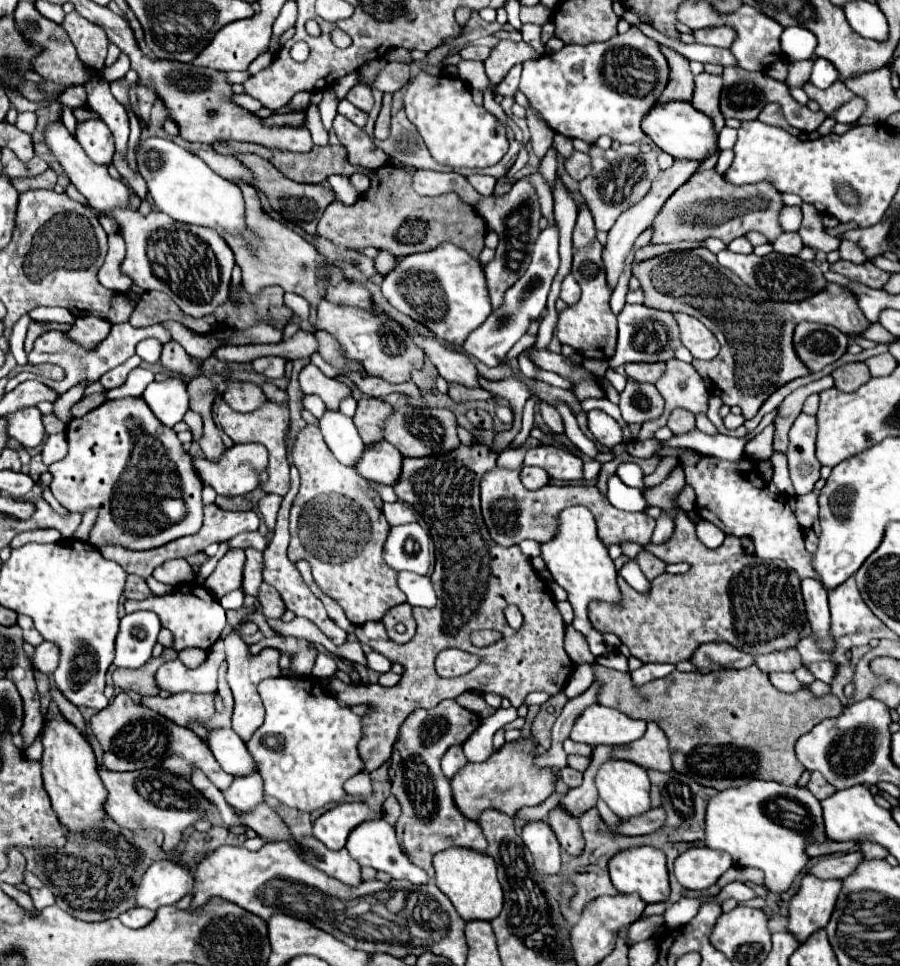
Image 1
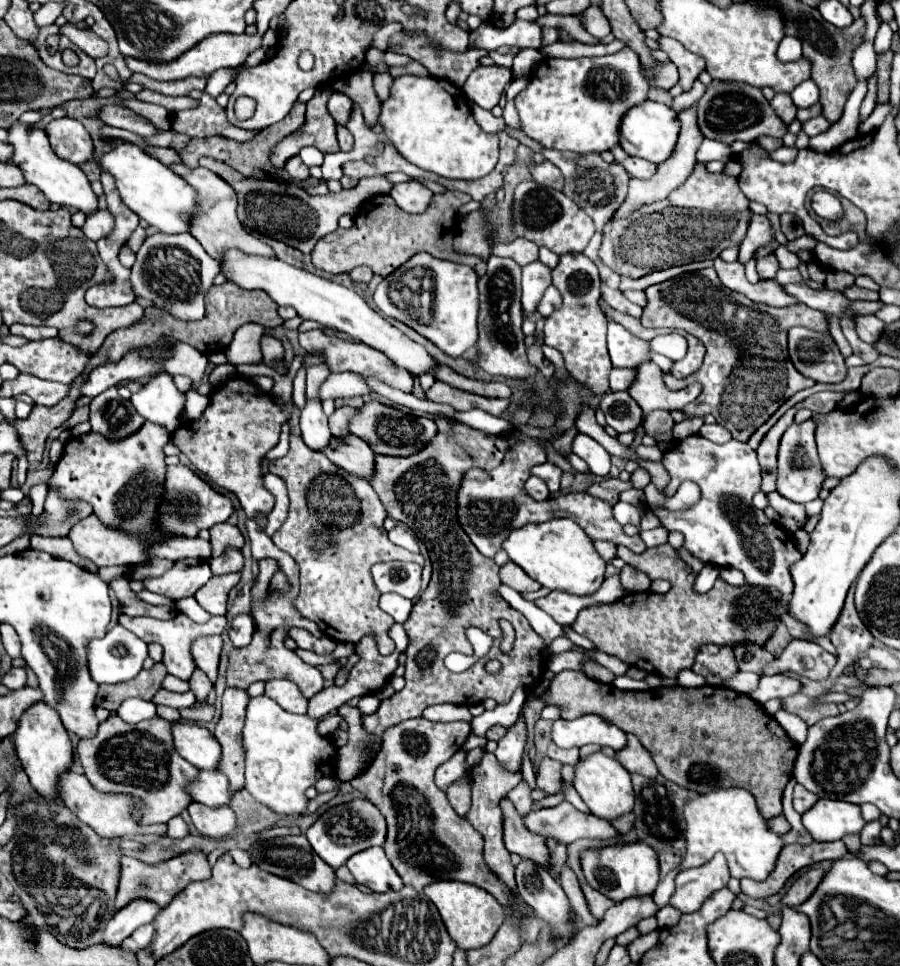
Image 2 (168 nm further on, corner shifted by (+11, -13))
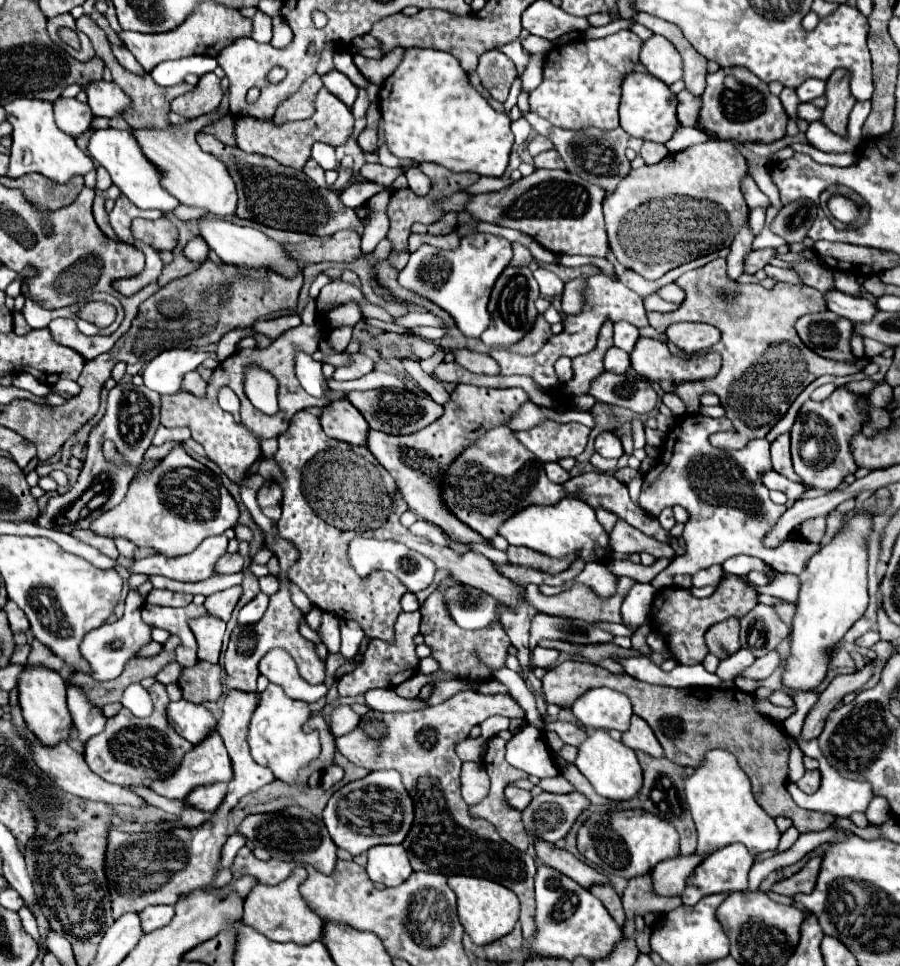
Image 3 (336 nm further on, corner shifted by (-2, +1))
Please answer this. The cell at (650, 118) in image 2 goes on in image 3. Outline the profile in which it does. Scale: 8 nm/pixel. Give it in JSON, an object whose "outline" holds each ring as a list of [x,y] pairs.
{"outline":[[[630,72],[622,78],[622,96],[620,96],[620,126],[634,138],[666,144],[676,130],[676,96],[668,90],[664,82],[650,74]]]}

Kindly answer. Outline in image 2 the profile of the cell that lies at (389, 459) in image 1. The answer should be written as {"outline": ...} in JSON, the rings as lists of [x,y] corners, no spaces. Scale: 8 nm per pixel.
{"outline":[[[349,436],[349,440],[333,440],[329,448],[323,452],[335,466],[341,470],[363,478],[371,480],[375,476],[375,452],[357,436]]]}

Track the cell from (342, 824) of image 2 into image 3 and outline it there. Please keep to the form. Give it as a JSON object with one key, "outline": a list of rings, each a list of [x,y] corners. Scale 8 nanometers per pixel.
{"outline":[[[374,770],[332,794],[324,808],[324,824],[334,844],[356,856],[378,844],[402,844],[414,824],[414,804],[410,794],[404,794],[396,770]]]}

